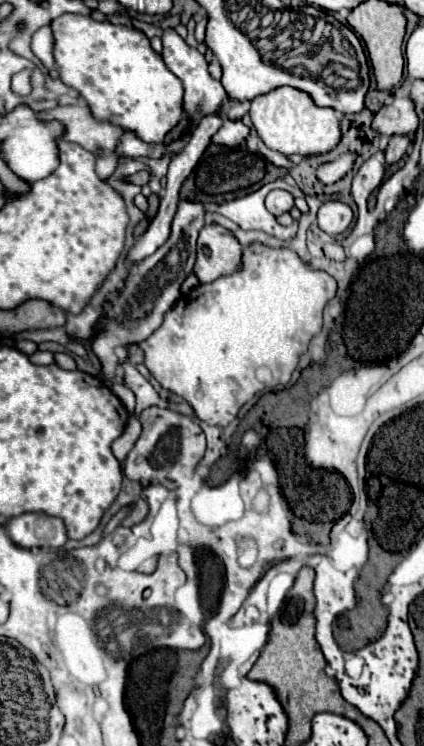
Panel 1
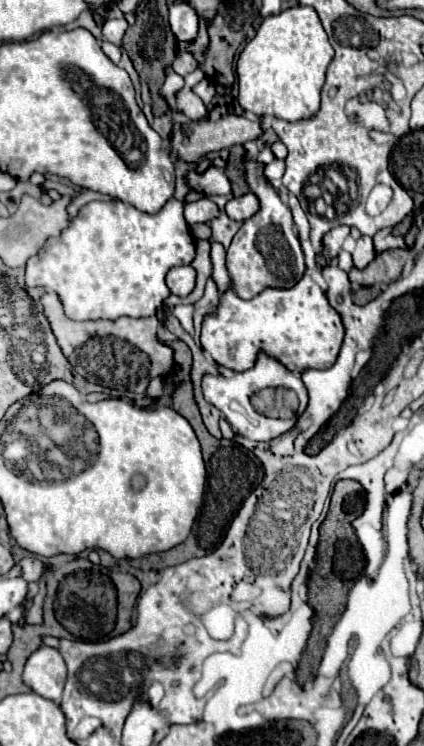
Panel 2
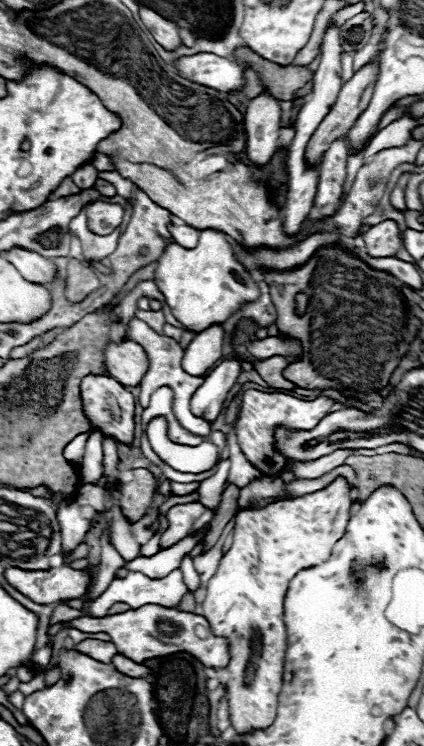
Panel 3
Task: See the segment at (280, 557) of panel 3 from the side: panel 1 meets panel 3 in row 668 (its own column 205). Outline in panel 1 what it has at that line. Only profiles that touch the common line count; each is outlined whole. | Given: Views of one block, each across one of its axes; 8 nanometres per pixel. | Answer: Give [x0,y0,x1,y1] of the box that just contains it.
[194,224,242,282]

